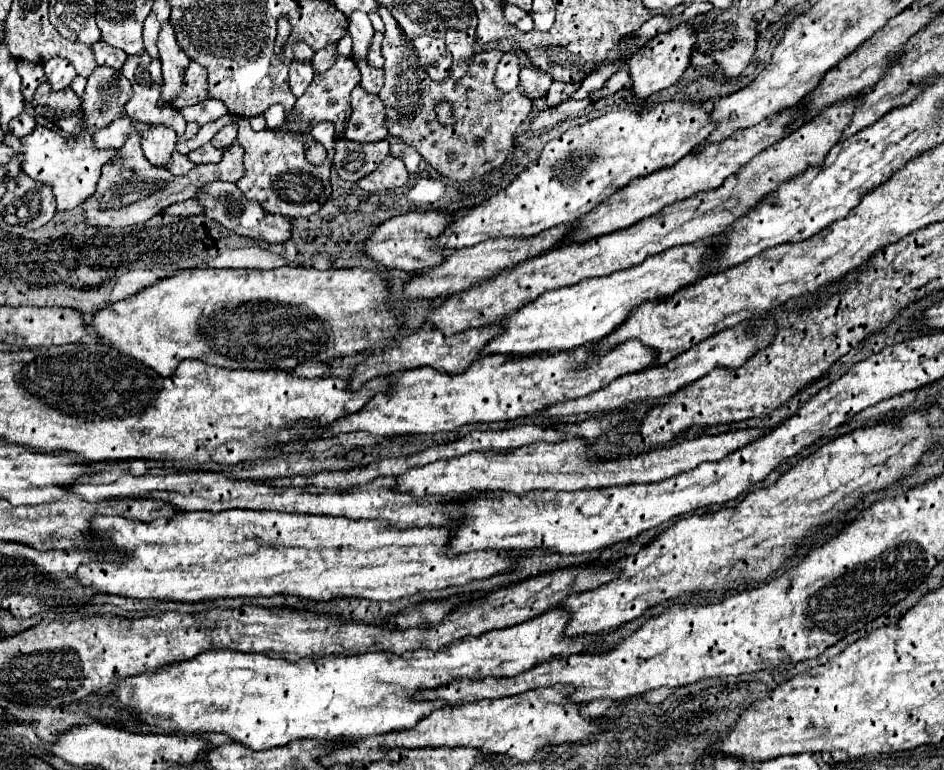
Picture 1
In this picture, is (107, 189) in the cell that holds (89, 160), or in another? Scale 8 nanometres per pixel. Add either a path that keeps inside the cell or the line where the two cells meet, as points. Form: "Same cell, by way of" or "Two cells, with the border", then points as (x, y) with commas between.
Two cells, with the border (80, 207), (89, 196), (95, 193), (103, 166), (108, 161), (116, 158), (118, 150)

